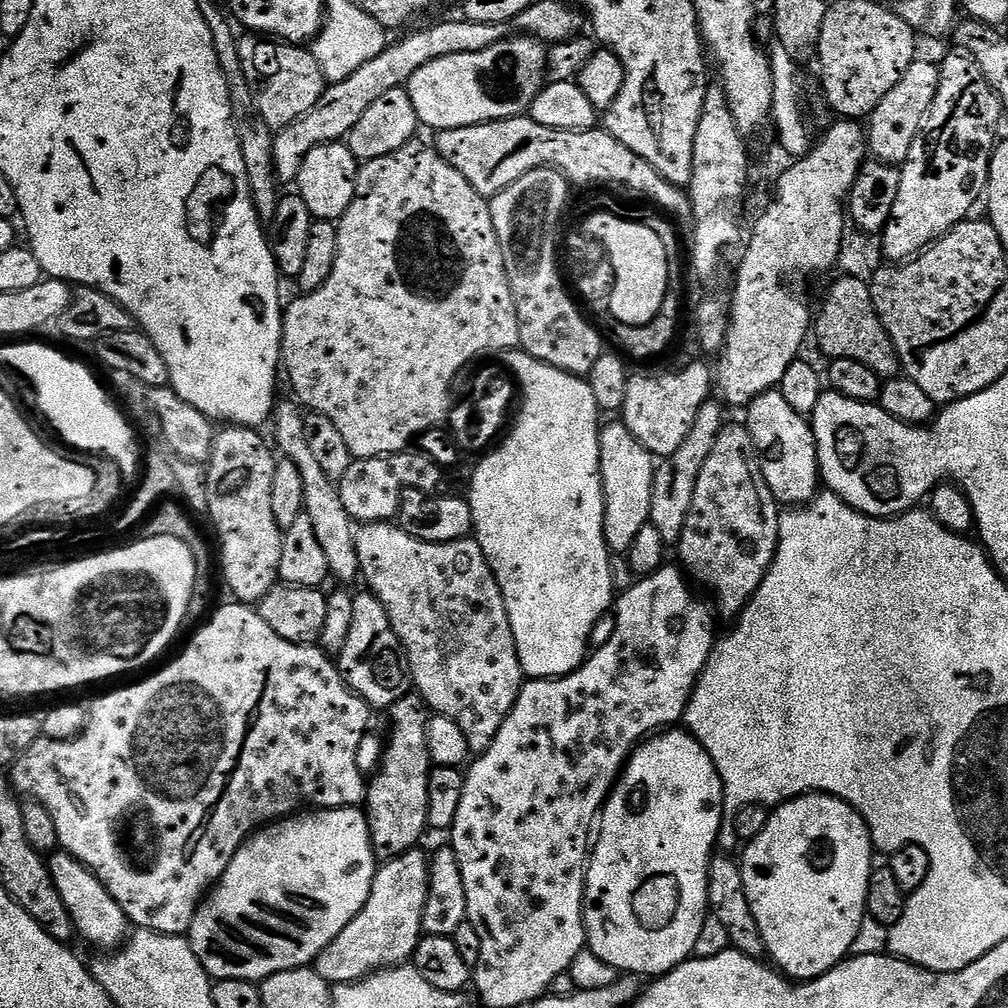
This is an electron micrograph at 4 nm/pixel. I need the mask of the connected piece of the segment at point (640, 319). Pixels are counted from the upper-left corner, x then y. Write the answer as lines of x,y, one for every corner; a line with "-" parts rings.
593,211
592,228
608,243
608,248
612,248
612,260
616,260
616,272
620,276
620,284
616,284
616,300
612,300
611,319
620,326
629,328
641,328
646,322
650,322
662,306
662,302
668,293
668,255
666,246
662,246
658,234
648,228
647,223
635,224
632,220
623,220
620,216
611,216
608,212

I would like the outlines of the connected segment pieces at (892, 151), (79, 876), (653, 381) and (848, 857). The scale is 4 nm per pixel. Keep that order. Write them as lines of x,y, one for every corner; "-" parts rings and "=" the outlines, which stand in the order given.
913,61
898,78
898,86
878,102
866,120
866,148
875,159
884,164
903,164
906,154
910,154
910,146
914,146
914,138
920,133
922,122
927,118
930,106
934,102
934,94
938,94
940,70
930,62
=
57,850
47,857
46,863
54,878
54,886
58,886
58,894
62,894
62,902
72,919
73,929
88,944
100,950
116,950
125,943
130,932
128,915
114,902
114,898
102,886
102,882
78,858
68,852
=
692,364
665,376
629,375
622,422
653,457
670,458
682,446
686,434
690,434
694,418
702,405
709,403
711,392
712,372
704,364
=
823,794
798,796
795,800
787,800
786,803
773,807
766,822
766,830
762,830
762,834
758,834
758,838
747,841
745,848
748,849
744,852
744,860
739,861
742,870
742,882
746,886
746,898
750,902
754,922
758,924
758,930
762,936
764,951
769,957
772,955
773,961
771,960
771,963
785,977
796,982
807,982
816,980
832,968
838,967
842,961
849,959
850,950
858,935
859,927
862,926
866,917
866,890
874,871
874,863
872,864
874,845
866,821
846,801
838,799
837,796
825,796

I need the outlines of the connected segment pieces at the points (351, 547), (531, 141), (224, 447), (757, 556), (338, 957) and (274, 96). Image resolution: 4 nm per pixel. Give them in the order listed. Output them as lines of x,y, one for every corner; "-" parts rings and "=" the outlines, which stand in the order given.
281,399
277,403
270,420
270,429
272,428
273,434
276,435
275,447
277,449
280,447
284,451
281,452
283,459
294,462
294,466
298,466
298,474
302,474
304,515
310,518
310,522
314,522
314,535
318,537
318,543
326,553
331,579
341,580
344,583
341,585
348,586
352,579
360,576
354,521
350,518
350,514
346,514
346,506
342,506
342,494
337,481
331,480
322,470
321,464
313,457
310,446
306,442
304,416
301,409
291,399
289,400
=
531,115
511,116
474,126
446,128
435,133
436,152
454,166
486,198
497,196
503,188
518,182
522,174
535,168
556,168
569,185
588,188
591,184
621,184
648,200
653,200
669,217
691,217
692,201
685,189
670,183
630,146
622,146
603,127
586,130
554,130
532,120
=
224,426
213,435
212,454
206,461
208,470
208,511
207,519
212,519
216,532
220,535
220,552
218,548
218,572
224,575
224,584
233,592
235,599
249,606
259,605
280,580
280,563
282,562
283,531
274,522
274,510
270,503
270,490
274,486
274,470
277,457
272,456
273,449
254,428
=
725,423
710,458
702,462
702,474
698,474
698,486
694,486
690,514
686,514
678,545
683,571
712,591
719,619
721,616
727,622
735,621
762,586
778,546
781,515
766,478
762,478
747,427
743,423
=
420,851
407,852
377,867
372,893
366,906
362,906
362,910
352,919
350,926
346,926
346,930
342,930
342,934
338,934
338,938
334,938
334,942
330,942
330,946
326,946
326,950
322,950
322,954
318,954
318,958
314,961
317,974
328,984
333,986
353,984
364,980
367,976
373,976
376,972
383,972
386,968
404,966
411,961
424,932
424,911
428,901
430,856
427,851
425,853
=
260,34
241,35
239,42
242,74
246,74
246,86
250,86
254,106
266,126
279,130
314,110
318,98
322,98
326,81
314,54
307,47
269,42

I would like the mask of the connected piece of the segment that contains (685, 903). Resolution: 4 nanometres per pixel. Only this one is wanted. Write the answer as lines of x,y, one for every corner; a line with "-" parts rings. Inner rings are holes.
664,730
651,738
645,739
628,758
624,765
623,773
612,789
607,800
604,801
602,815
598,820
598,836
600,841
595,841
590,852
590,859
586,865
584,877
584,935
586,937
586,948
593,952
604,963
608,963
620,974
631,974
641,978
659,978
665,976
670,970
683,964
696,951
698,934
702,934
702,926
708,919
708,871
710,862
718,848
720,829
726,820
726,807
724,805
724,787
722,777
714,766
710,754
687,730
-
641,788
644,791
644,808
635,812
628,805
628,795

